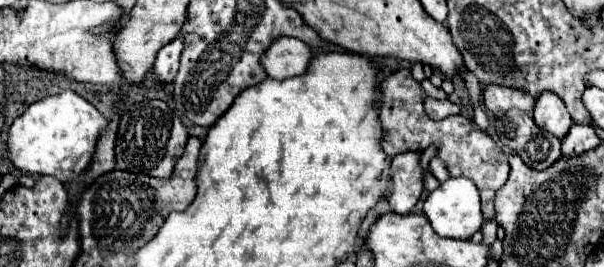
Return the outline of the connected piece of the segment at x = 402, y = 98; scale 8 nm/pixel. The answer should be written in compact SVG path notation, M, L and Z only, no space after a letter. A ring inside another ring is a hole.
M399 69L385 77L379 85L381 93L381 103L377 107L383 137L381 137L381 147L389 157L395 157L399 153L415 151L423 153L427 147L437 145L437 157L445 163L447 171L451 177L467 177L471 179L479 193L481 193L481 207L483 215L489 219L495 215L493 211L493 197L495 191L507 181L509 177L509 165L505 153L493 143L493 139L483 133L473 121L461 117L461 115L451 115L441 121L433 121L425 115L423 111L423 101L427 95L421 89L421 83L411 77L409 69Z

